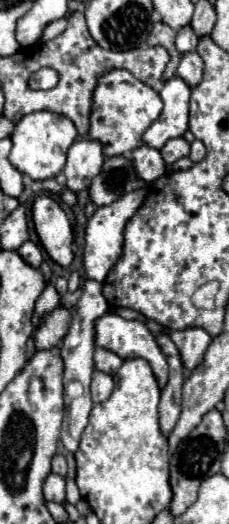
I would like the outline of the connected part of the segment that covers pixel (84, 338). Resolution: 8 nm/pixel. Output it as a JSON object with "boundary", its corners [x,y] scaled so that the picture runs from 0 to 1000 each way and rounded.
{"boundary":[[[376,532],[358,544],[358,567],[341,574],[332,597],[314,605],[314,620],[271,651],[271,681],[279,681],[279,803],[271,803],[271,826],[262,838],[288,853],[288,861],[332,865],[349,830],[384,807],[384,792],[402,781],[402,761],[393,761],[393,723],[410,712],[402,697],[402,674],[410,674],[410,635],[402,620],[419,605],[445,605],[472,594],[472,574],[445,563],[445,544],[428,536]]]}

